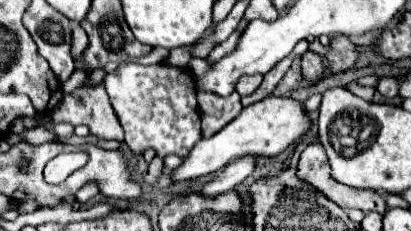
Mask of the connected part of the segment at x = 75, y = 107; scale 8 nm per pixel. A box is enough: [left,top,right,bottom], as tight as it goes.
[53,84,123,140]

